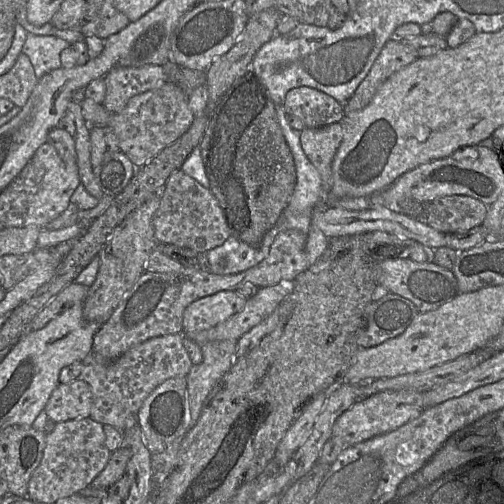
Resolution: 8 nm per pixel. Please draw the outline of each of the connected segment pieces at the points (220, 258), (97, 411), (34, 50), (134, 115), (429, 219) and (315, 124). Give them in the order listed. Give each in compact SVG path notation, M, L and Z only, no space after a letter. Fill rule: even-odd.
M274 226L267 231L258 246L248 245L232 235L229 236L222 245L205 253L210 264L210 272L230 275L256 266L269 255L277 229L278 227Z
M182 333L153 337L130 348L112 362L89 354L83 360L80 378L88 383L92 392L90 417L121 432L137 425L137 412L150 393L167 379L186 377L193 366L183 341Z
M28 33L22 47L34 68L35 75L42 78L45 74L61 66L60 54L70 44L57 36Z
M167 80L163 85L133 96L119 113L105 109L102 103L81 100L82 113L90 127L109 127L117 135L120 151L125 153L136 168L144 166L164 148L175 142L191 126L195 115L188 105L188 93Z
M444 196L426 204L423 221L444 234L463 233L481 226L487 210L485 204L470 196Z
M301 86L289 90L283 107L286 113L298 117L307 128L319 128L344 117L344 104L315 88Z

